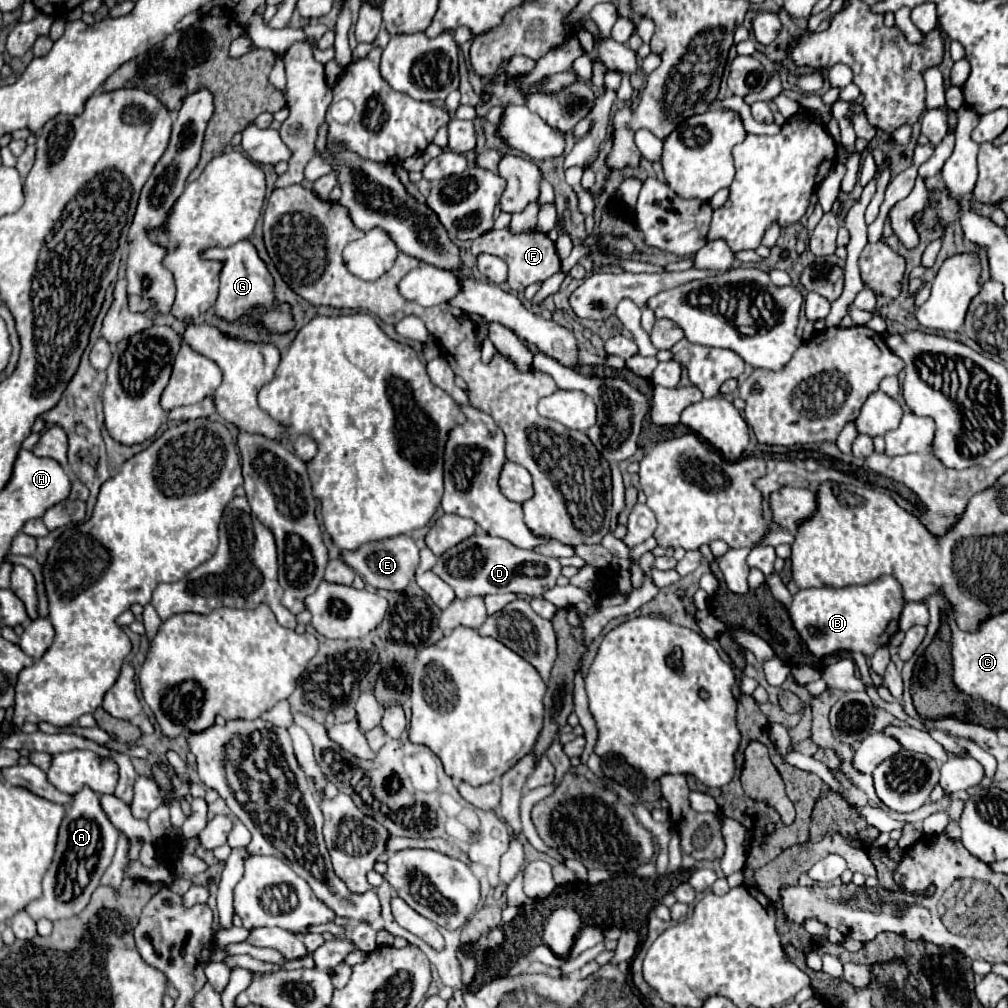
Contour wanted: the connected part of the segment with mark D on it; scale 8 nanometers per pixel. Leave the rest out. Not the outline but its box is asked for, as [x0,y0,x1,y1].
[432,534,562,600]

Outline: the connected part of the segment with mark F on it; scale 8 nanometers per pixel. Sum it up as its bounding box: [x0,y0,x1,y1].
[472,226,560,292]

